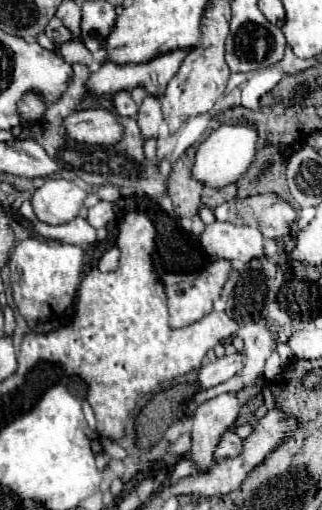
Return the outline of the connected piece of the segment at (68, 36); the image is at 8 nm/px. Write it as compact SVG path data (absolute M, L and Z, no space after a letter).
M52 18L50 22L48 22L48 26L46 26L46 36L54 42L54 44L64 44L64 42L68 42L68 40L72 40L72 32L62 24L62 20L60 18Z

